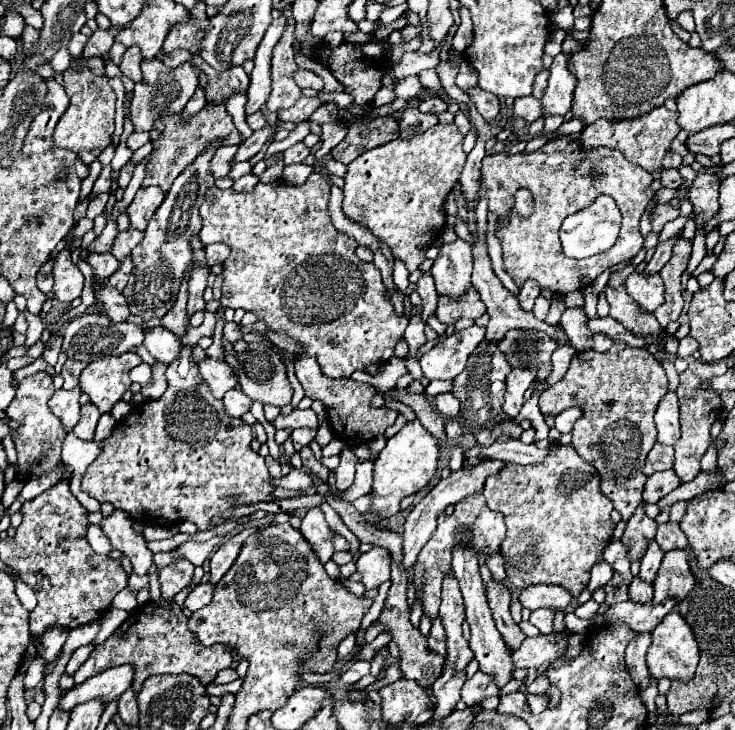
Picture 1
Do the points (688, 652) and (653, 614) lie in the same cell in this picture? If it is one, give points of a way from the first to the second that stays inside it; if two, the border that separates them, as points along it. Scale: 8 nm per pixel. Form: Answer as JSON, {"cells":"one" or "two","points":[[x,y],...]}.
{"cells":"two","points":[[650,633],[660,623],[662,623],[664,617],[668,616],[668,613],[671,613],[675,608],[677,608]]}

